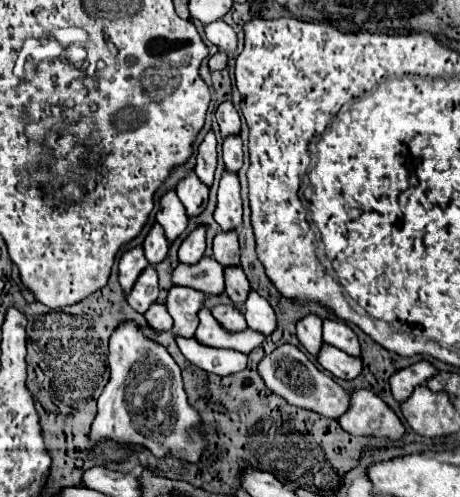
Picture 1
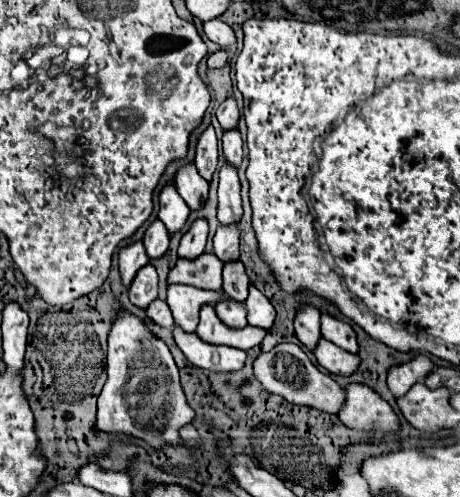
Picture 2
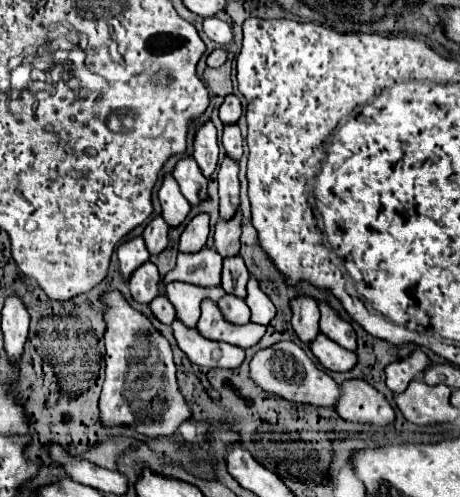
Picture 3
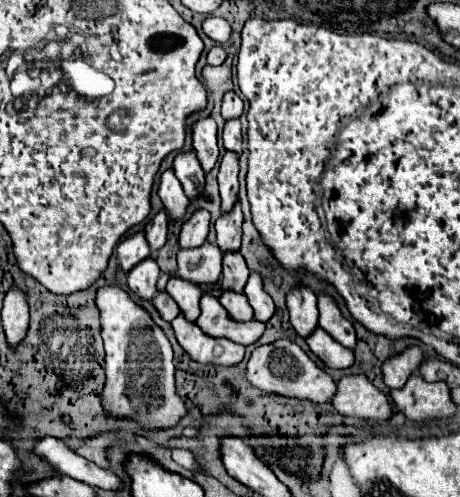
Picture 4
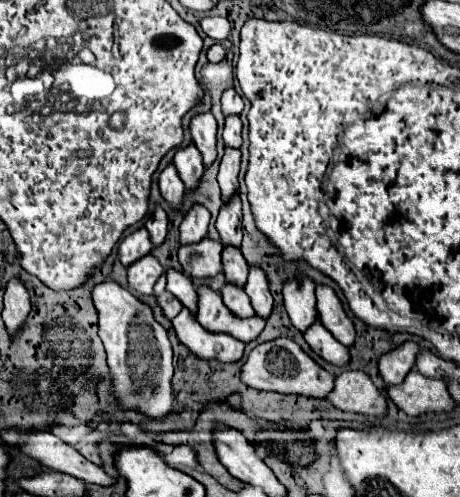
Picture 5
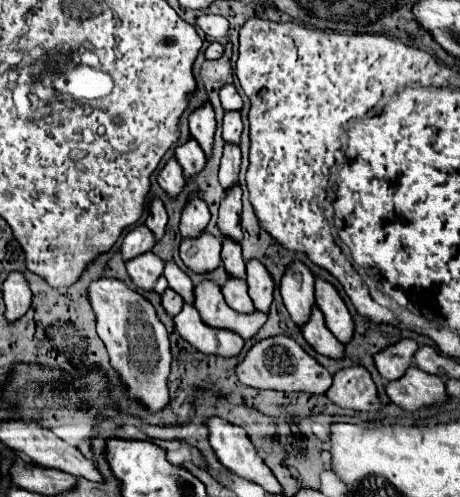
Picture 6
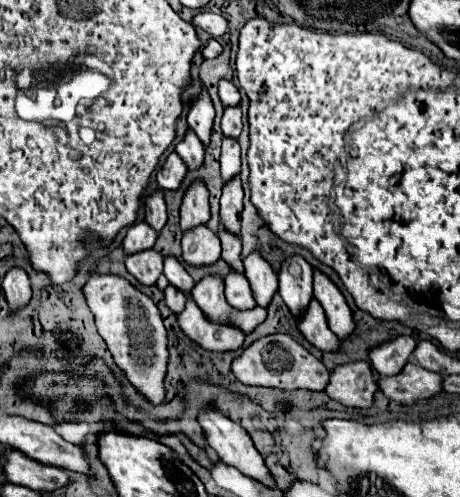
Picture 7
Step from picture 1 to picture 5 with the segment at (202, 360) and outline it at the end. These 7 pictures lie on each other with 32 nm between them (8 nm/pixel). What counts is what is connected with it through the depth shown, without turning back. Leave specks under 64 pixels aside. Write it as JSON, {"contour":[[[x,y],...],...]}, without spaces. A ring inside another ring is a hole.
{"contour":[[[182,310],[172,320],[178,340],[200,360],[216,360],[222,364],[238,362],[244,354],[244,344],[228,334],[206,332],[188,310]]]}

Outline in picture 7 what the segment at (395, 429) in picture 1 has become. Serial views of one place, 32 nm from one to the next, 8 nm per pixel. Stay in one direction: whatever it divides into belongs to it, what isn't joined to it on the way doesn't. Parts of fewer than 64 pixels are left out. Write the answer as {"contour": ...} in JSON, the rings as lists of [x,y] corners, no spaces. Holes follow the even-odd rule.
{"contour":[[[350,362],[338,366],[330,374],[326,394],[344,404],[346,408],[370,408],[374,404],[374,392],[378,390],[370,366],[366,362]]]}

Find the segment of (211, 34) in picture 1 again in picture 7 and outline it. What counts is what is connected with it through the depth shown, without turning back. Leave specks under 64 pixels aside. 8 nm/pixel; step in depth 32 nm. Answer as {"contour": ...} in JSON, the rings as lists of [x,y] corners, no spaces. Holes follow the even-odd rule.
{"contour":[[[200,12],[194,16],[194,26],[200,26],[202,30],[206,30],[212,38],[224,36],[228,32],[228,22],[224,16],[220,14],[212,14],[212,12]]]}

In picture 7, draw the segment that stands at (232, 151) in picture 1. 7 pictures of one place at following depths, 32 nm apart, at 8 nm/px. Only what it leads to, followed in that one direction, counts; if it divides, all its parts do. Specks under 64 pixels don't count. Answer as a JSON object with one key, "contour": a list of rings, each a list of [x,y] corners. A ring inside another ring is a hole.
{"contour":[[[226,108],[224,116],[222,116],[222,132],[226,138],[234,138],[238,140],[240,132],[242,132],[242,112],[240,108]]]}

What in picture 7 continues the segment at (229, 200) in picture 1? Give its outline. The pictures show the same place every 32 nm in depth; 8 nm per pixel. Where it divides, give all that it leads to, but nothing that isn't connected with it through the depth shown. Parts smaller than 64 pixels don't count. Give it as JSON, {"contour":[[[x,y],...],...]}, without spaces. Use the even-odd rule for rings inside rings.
{"contour":[[[232,138],[222,140],[222,156],[220,156],[220,174],[226,184],[240,172],[240,144]]]}

